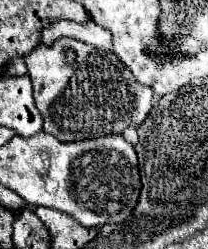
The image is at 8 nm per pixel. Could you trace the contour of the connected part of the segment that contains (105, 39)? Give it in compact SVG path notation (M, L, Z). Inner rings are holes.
M57 20L55 24L51 24L51 28L45 28L43 30L41 42L53 44L61 36L87 42L87 44L91 44L95 48L113 50L111 34L105 28L101 28L99 24L95 24L93 20L89 20L87 24L77 24L77 22L69 22L69 20Z

